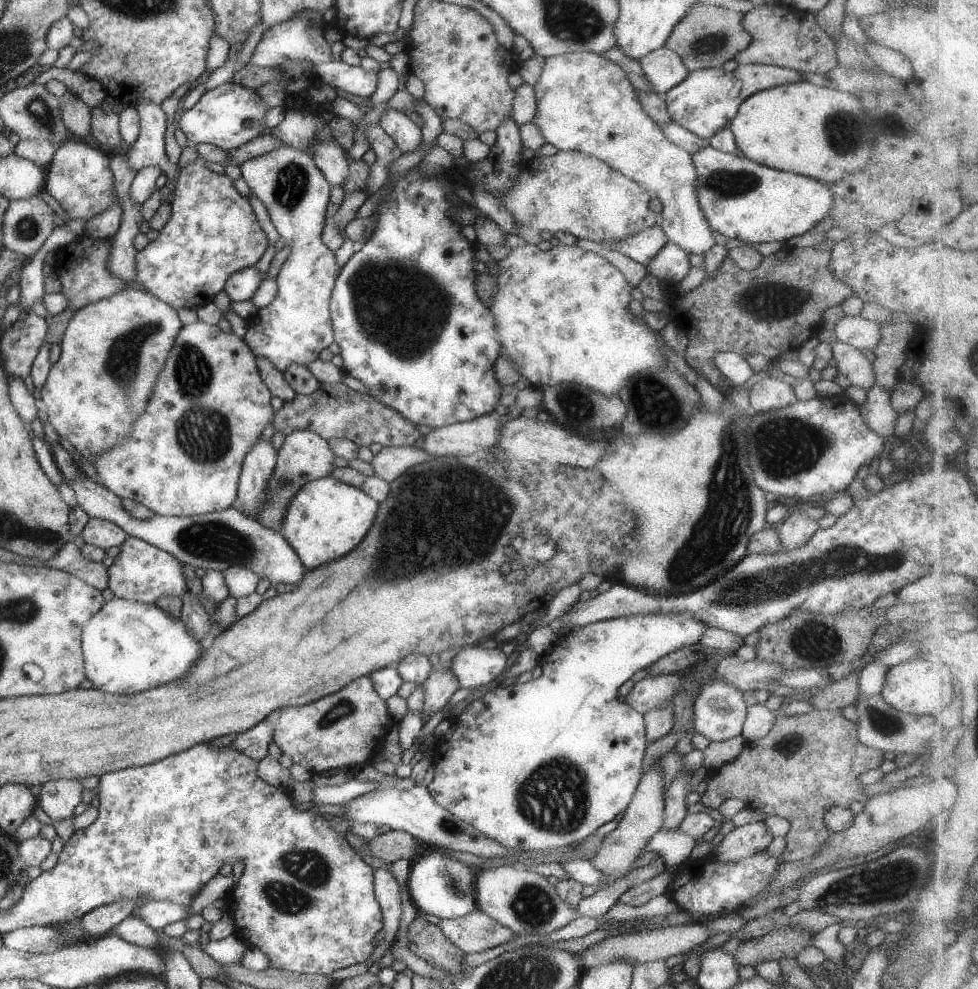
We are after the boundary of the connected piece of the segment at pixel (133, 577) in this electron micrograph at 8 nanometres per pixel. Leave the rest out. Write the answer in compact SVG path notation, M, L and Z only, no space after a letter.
M127 536L121 544L121 552L107 568L109 588L115 596L142 603L155 604L162 596L184 596L188 592L186 578L182 571L184 565L172 554L160 550L157 546L144 542L142 538Z

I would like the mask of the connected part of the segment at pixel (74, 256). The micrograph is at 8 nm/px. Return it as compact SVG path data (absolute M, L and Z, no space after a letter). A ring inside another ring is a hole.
M86 234L80 235L74 243L71 242L63 248L55 250L56 262L52 267L55 272L59 273L62 294L68 298L66 309L72 308L74 312L78 312L92 302L110 298L112 294L118 294L118 292L126 290L126 282L112 276L106 268L110 250L112 250L110 239L89 238Z

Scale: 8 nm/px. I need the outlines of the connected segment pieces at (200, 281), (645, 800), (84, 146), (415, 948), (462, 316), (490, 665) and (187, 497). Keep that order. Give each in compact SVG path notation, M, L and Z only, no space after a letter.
M203 162L187 164L180 170L169 200L172 208L170 220L160 230L158 238L150 241L134 256L135 281L144 288L144 291L153 294L176 310L196 309L213 302L216 295L224 290L227 278L232 273L255 266L268 248L268 238L258 222L252 205L247 197L242 196L234 187L234 181L225 174L218 174L208 169Z
M654 762L652 766L646 768L646 772L643 772L636 792L624 811L623 819L614 830L604 837L602 846L598 848L596 856L592 858L591 864L606 876L608 885L632 872L634 862L644 852L646 844L662 828L665 809L664 784L666 784L664 772L658 766L658 762Z
M66 140L52 156L52 162L46 171L47 179L44 186L68 214L69 219L87 220L108 210L114 202L119 201L115 192L115 180L109 168L110 156L100 148L93 148L87 143Z
M417 915L408 926L408 950L446 972L461 972L463 951L434 925Z
M504 118L502 124L495 131L497 132L497 140L490 147L488 156L484 160L480 160L480 162L474 162L471 170L461 171L461 179L451 177L448 173L438 174L434 178L426 178L426 176L420 174L420 170L416 166L416 168L410 168L410 172L404 178L398 178L392 184L388 184L390 188L386 188L386 194L384 194L382 202L374 210L376 227L372 232L372 236L363 243L362 248L354 253L339 270L330 297L330 318L332 318L334 330L334 343L339 346L339 354L343 358L343 370L350 372L352 378L360 380L368 388L369 394L378 402L397 410L400 415L406 417L415 425L424 424L424 426L437 429L449 424L471 421L476 417L500 411L500 396L502 396L502 388L504 386L500 386L500 382L496 380L494 363L500 356L502 346L500 346L499 334L496 333L494 314L480 301L478 292L476 292L476 276L479 275L479 272L475 269L475 263L478 262L476 258L477 243L468 240L462 234L463 227L452 220L454 208L458 205L465 207L463 200L456 194L458 186L466 185L474 193L485 190L500 198L506 190L510 190L514 186L514 182L518 180L518 174L528 167L528 159L532 155L522 144L519 126L514 119Z
M480 644L462 647L449 663L451 671L456 676L460 688L477 688L496 680L504 678L508 669L508 656L502 649L487 649Z
M198 319L197 322L188 325L182 325L174 344L172 344L172 350L170 350L169 357L164 363L164 368L158 372L158 378L156 378L156 384L154 384L154 390L152 390L152 396L148 400L147 409L138 416L138 420L130 426L132 432L126 436L126 442L124 444L116 444L112 450L104 452L104 454L98 454L92 464L102 480L102 484L108 490L114 492L120 496L121 499L135 500L147 506L156 514L164 516L192 516L212 514L230 508L234 506L237 498L239 476L242 472L242 462L246 458L246 454L250 452L252 446L256 446L258 438L262 436L264 429L273 421L275 411L270 404L272 400L272 392L268 390L268 386L264 384L258 366L256 366L256 355L252 352L252 349L248 346L248 343L242 338L238 337L235 333L228 333L222 331L218 326L210 326L206 322L202 322Z

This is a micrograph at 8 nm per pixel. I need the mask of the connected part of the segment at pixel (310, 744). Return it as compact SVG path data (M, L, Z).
M364 675L338 692L296 708L281 709L281 716L273 732L273 740L286 756L290 756L293 764L300 764L313 774L336 768L355 770L373 761L384 745L390 726L396 723L396 720L388 714L386 701L374 690L372 679L369 675Z

